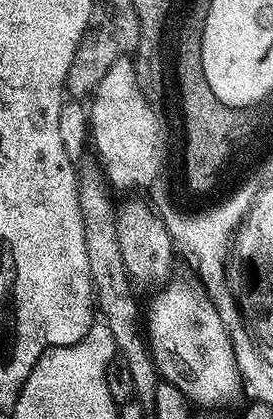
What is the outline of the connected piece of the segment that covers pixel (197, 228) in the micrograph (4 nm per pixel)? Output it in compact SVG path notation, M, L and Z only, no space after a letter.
M239 192L236 193L235 198L225 200L219 206L201 212L183 212L169 202L163 203L157 210L170 235L174 249L178 253L180 251L186 260L197 268L201 278L200 283L207 289L208 296L214 301L218 312L228 324L234 324L238 318L240 320L241 314L238 303L229 299L229 290L225 286L224 258L230 242L232 245L234 236L242 225L248 204L244 194Z

